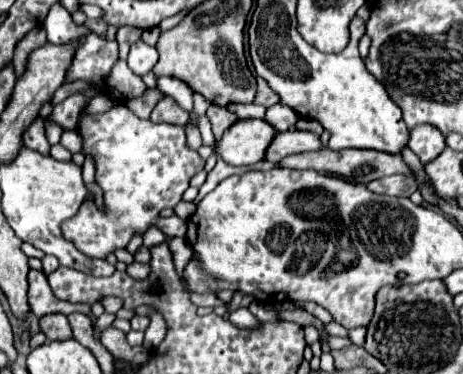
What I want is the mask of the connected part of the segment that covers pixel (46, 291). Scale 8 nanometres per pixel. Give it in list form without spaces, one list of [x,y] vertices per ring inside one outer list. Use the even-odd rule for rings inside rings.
[[[29,270],[29,306],[35,316],[47,316],[47,314],[71,314],[71,312],[83,312],[85,316],[91,318],[93,328],[95,328],[95,316],[91,312],[91,304],[71,304],[57,300],[47,276],[39,270]]]

